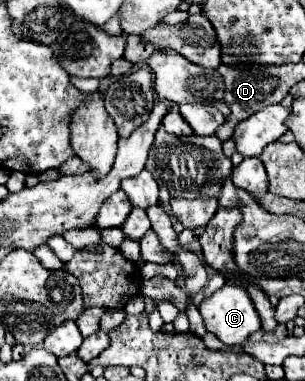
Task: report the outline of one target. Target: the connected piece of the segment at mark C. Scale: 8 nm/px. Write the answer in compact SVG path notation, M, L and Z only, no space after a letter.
M227 283L203 299L199 313L207 331L215 333L225 345L241 345L251 333L261 329L261 317L249 293L237 285Z

